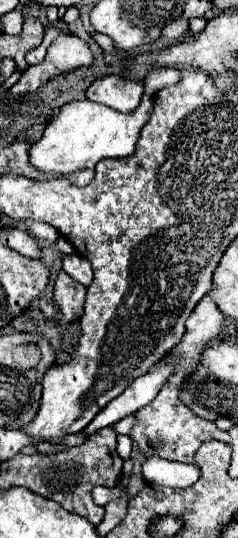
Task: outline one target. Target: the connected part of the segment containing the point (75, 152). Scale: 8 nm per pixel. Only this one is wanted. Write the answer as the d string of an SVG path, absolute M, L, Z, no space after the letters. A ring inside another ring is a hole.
M142 96L140 106L130 114L122 114L118 110L112 110L104 104L96 104L90 100L64 104L60 112L46 124L42 138L30 146L28 150L30 164L46 174L68 176L76 170L94 168L104 158L124 158L134 152L140 128L148 122L150 114L152 114L150 96Z

